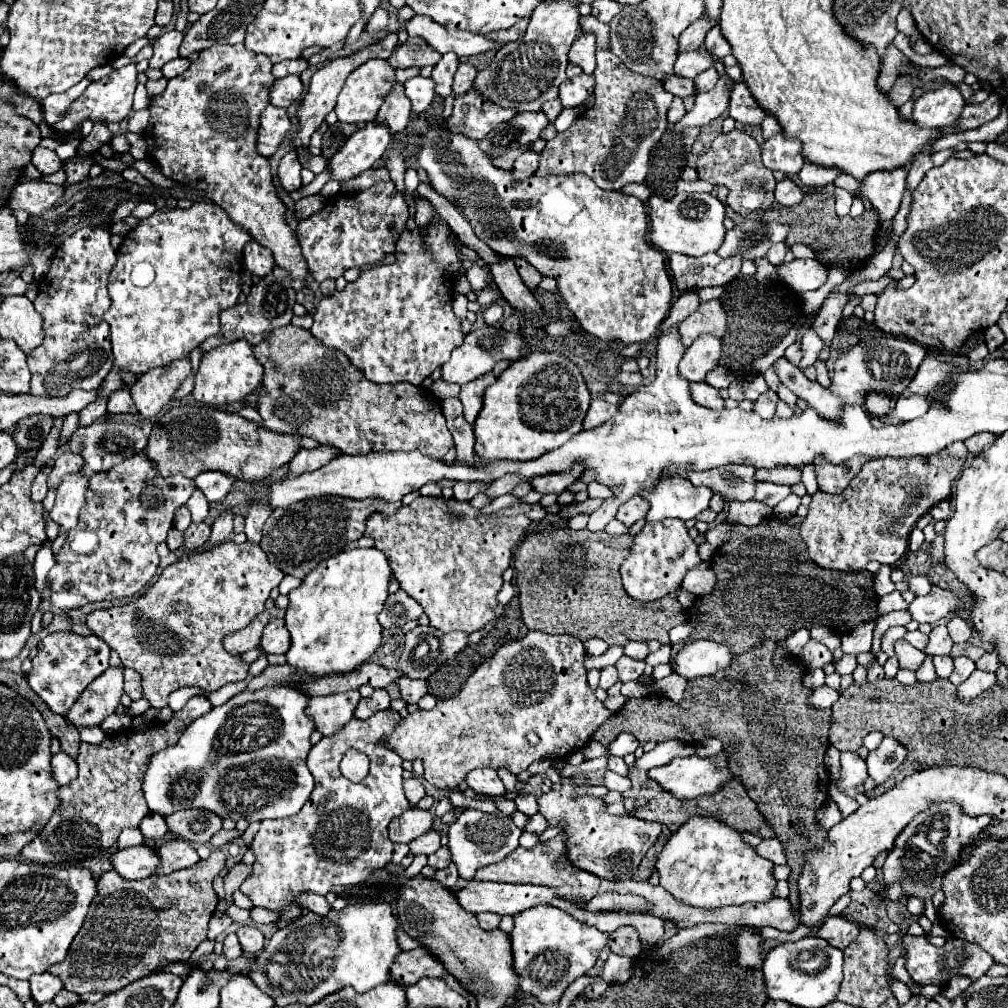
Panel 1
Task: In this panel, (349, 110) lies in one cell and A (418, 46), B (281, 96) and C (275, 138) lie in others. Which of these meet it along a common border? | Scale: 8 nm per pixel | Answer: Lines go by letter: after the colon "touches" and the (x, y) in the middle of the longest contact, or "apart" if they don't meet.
A: touches (390, 64)
B: apart
C: apart

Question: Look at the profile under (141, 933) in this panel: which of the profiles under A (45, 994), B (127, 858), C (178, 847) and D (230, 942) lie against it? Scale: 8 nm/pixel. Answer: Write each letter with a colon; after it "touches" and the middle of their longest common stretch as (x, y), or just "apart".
A: touches (57, 976)
B: touches (131, 879)
C: touches (179, 869)
D: apart

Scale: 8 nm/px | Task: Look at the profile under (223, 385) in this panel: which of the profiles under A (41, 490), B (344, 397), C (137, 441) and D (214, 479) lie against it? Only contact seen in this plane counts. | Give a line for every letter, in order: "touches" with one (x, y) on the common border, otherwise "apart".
A: apart
B: touches (260, 365)
C: apart
D: apart

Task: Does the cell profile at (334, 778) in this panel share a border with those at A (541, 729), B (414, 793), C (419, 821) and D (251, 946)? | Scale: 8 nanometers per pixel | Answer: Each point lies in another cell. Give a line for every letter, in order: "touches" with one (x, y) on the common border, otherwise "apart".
A: touches (392, 748)
B: touches (405, 795)
C: touches (392, 819)
D: apart

